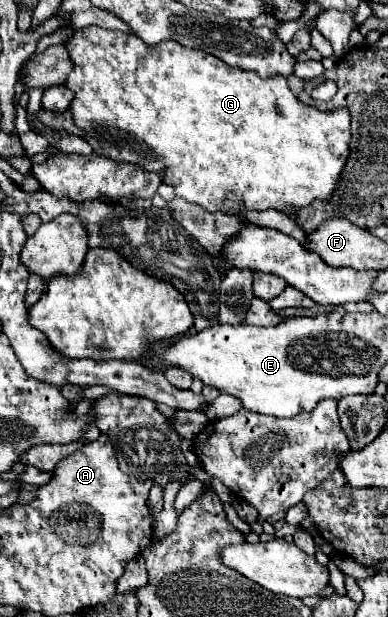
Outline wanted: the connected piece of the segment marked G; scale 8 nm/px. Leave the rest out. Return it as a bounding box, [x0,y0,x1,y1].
[63,27,349,215]

